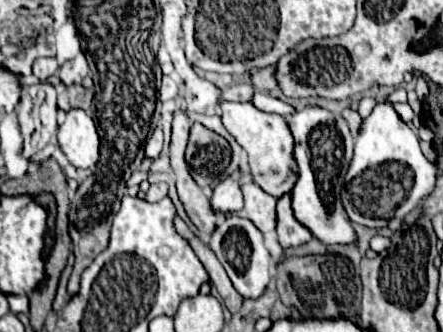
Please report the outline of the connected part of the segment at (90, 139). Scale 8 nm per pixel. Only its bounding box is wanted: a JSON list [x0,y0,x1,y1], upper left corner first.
[57,109,99,169]

